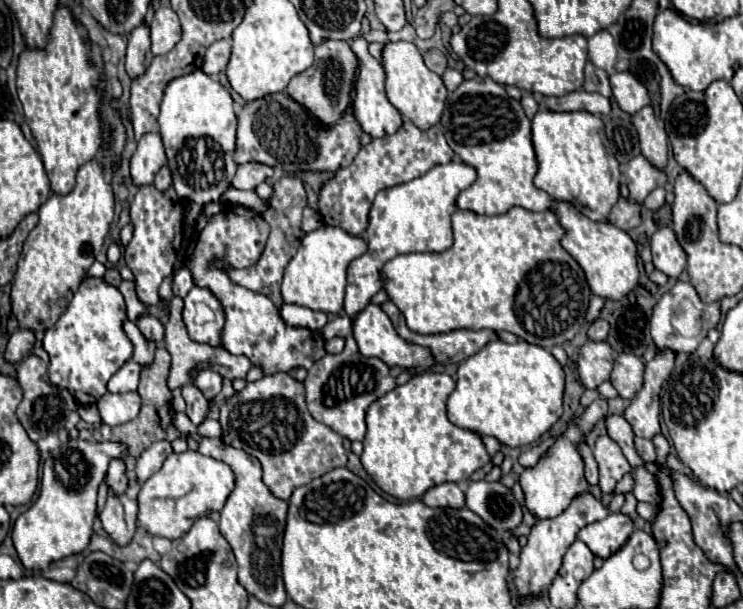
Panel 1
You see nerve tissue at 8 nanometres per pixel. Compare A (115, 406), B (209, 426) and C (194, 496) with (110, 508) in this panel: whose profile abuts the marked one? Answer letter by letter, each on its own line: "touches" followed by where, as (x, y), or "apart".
A: apart
B: apart
C: touches (137, 514)

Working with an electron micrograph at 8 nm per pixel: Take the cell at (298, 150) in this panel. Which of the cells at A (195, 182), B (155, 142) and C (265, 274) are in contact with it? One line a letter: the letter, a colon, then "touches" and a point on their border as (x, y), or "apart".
A: touches (236, 137)
B: apart
C: touches (288, 174)

